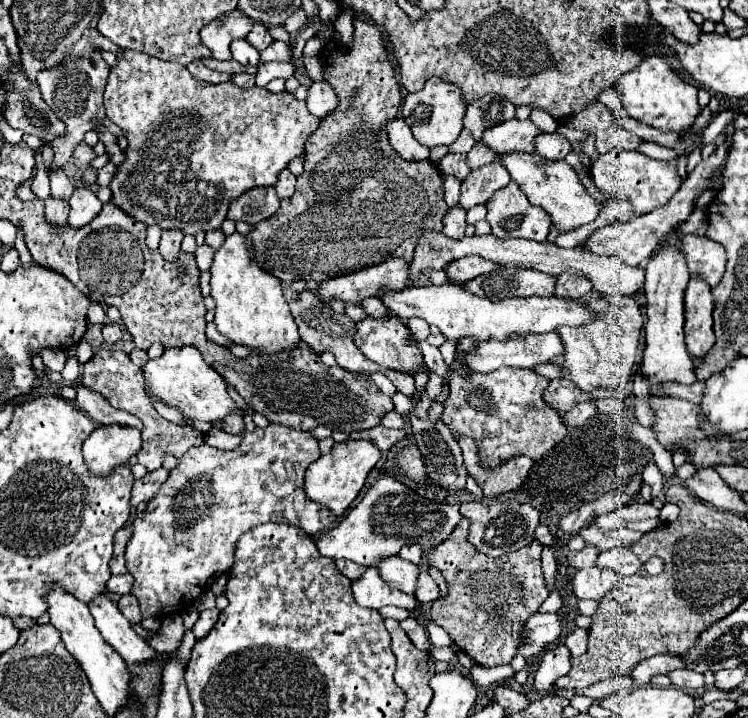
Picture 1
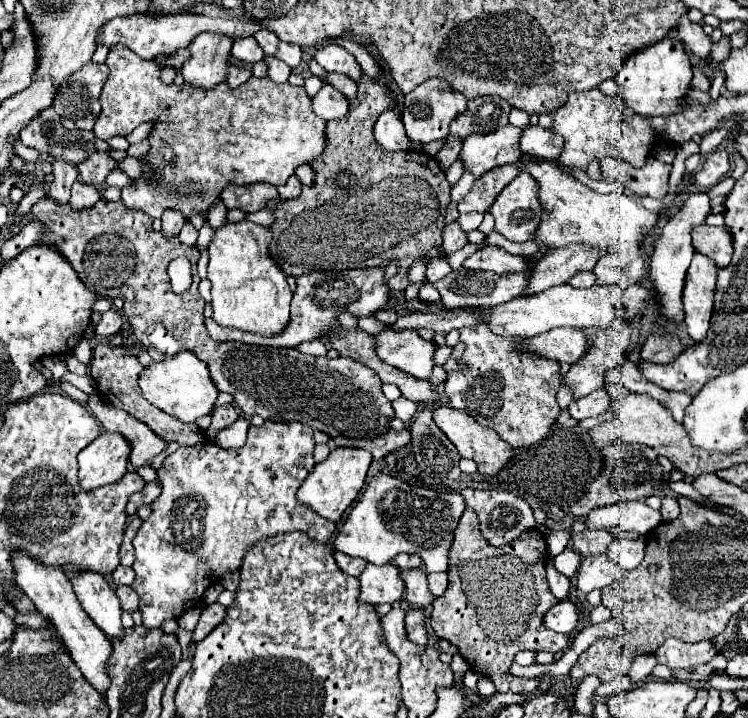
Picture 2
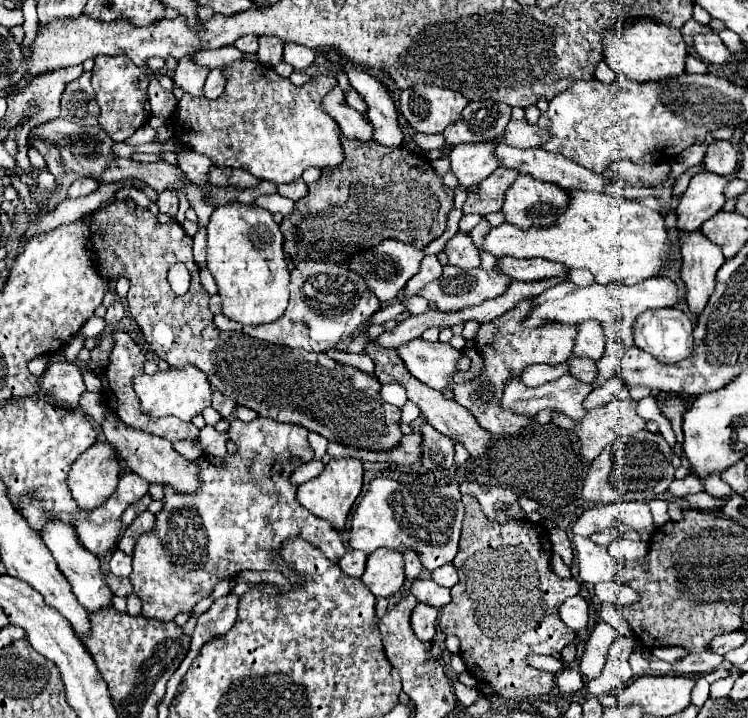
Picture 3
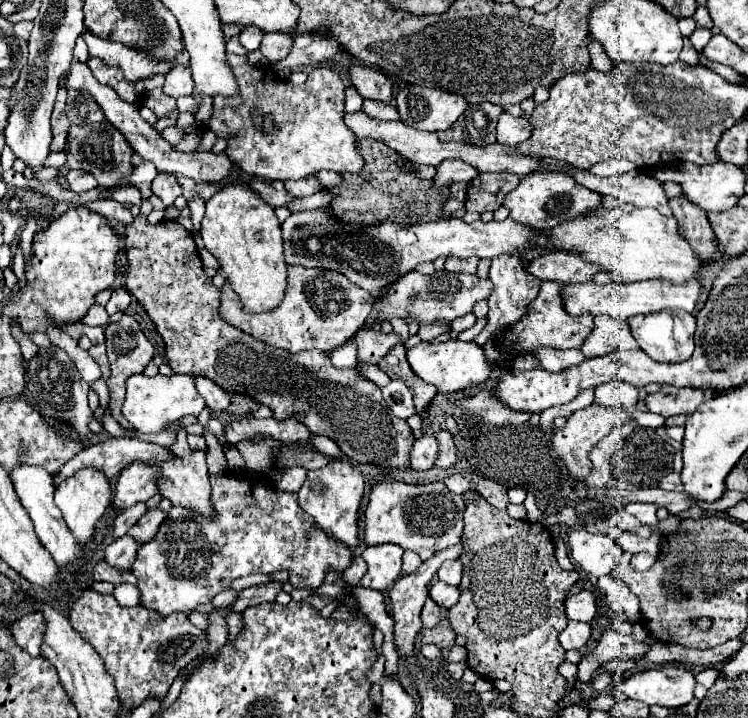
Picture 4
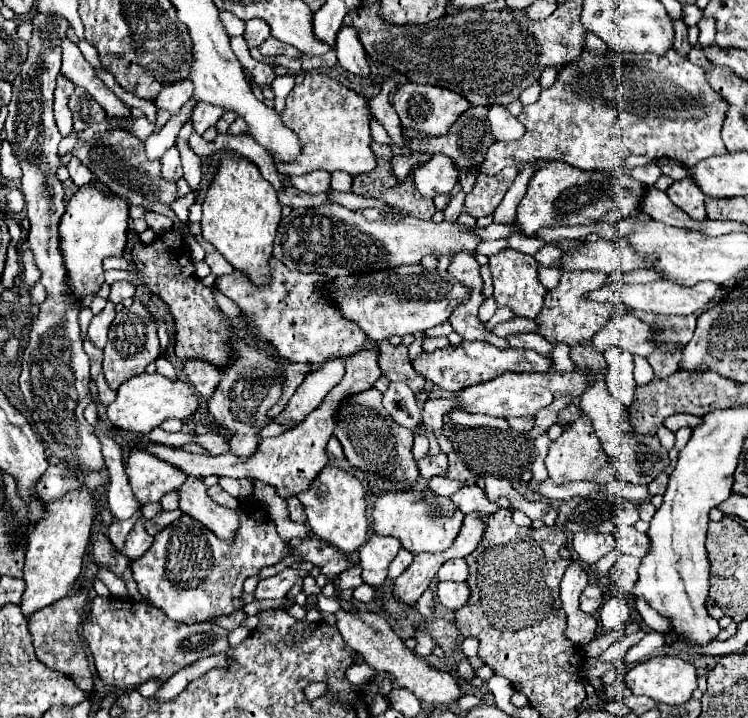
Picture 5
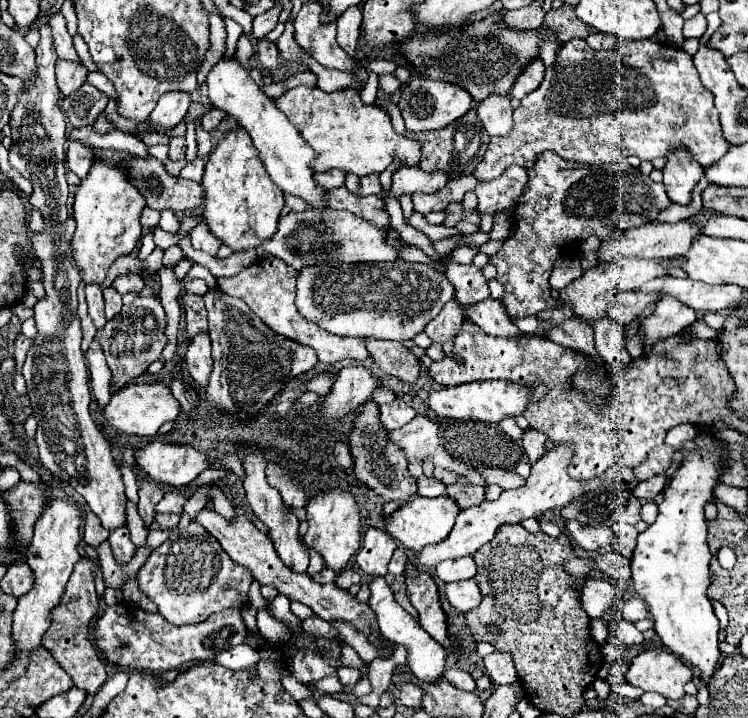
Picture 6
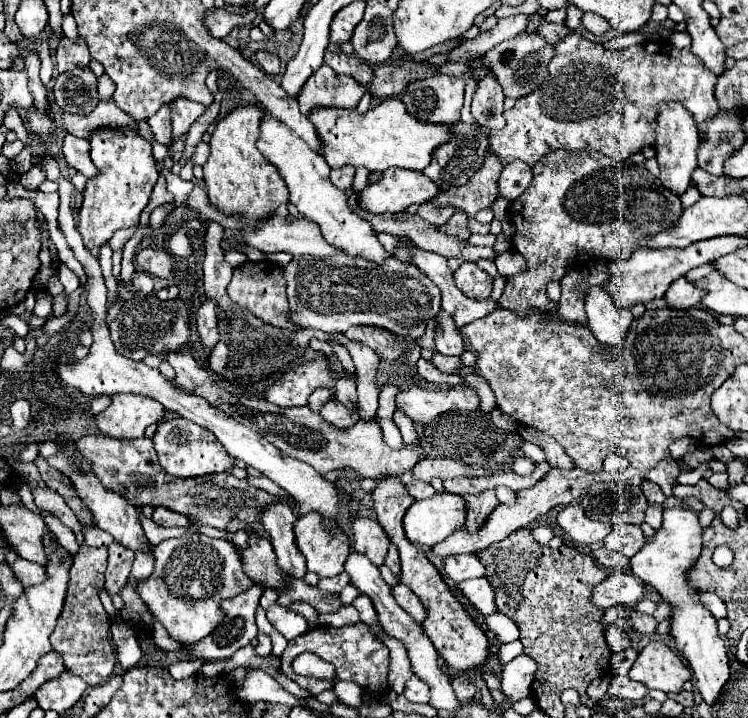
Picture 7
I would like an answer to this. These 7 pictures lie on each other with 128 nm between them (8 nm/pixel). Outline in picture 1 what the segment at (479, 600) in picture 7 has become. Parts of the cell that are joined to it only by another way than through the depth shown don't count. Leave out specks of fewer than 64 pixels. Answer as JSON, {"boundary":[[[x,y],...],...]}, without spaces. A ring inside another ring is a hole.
{"boundary":[[[394,554],[394,556],[388,556],[388,558],[380,560],[376,568],[380,570],[382,580],[390,588],[414,594],[414,590],[416,590],[416,576],[420,572],[420,568],[416,564],[412,564],[412,562],[404,560],[404,558],[400,558],[398,554]]]}

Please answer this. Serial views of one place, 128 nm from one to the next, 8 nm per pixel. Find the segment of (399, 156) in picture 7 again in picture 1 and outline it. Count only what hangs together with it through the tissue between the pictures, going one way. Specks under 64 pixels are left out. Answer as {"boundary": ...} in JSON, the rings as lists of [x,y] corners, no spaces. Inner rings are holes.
{"boundary":[[[124,50],[118,64],[110,68],[104,90],[106,116],[120,126],[128,140],[124,160],[116,166],[110,182],[112,204],[146,226],[158,224],[162,230],[182,230],[196,236],[198,232],[218,230],[226,220],[232,200],[250,188],[274,186],[280,170],[296,156],[304,154],[304,142],[318,128],[320,118],[312,116],[304,100],[296,100],[290,92],[272,94],[266,88],[238,88],[234,82],[218,86],[194,80],[186,66],[164,62]]]}

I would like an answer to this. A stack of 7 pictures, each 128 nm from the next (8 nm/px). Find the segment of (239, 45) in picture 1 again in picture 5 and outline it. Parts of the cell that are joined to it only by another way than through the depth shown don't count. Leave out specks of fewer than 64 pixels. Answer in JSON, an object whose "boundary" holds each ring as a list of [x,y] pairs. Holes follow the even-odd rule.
{"boundary":[[[248,20],[248,22],[246,22],[244,40],[246,40],[248,48],[258,48],[268,36],[270,36],[268,24],[264,24],[262,20]]]}

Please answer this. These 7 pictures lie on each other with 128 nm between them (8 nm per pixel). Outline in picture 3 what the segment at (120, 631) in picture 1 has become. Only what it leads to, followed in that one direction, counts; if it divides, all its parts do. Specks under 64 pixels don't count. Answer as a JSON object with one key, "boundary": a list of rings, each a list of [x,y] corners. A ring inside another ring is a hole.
{"boundary":[[[52,520],[46,522],[44,532],[42,532],[42,540],[48,546],[48,550],[52,552],[52,556],[58,562],[58,568],[62,570],[62,574],[70,580],[72,592],[78,598],[78,602],[90,612],[100,612],[104,608],[112,606],[112,590],[108,588],[104,574],[100,572],[100,560],[96,556],[92,556],[86,548],[82,548],[82,544],[76,540],[76,532],[70,524],[64,524],[60,520]]]}

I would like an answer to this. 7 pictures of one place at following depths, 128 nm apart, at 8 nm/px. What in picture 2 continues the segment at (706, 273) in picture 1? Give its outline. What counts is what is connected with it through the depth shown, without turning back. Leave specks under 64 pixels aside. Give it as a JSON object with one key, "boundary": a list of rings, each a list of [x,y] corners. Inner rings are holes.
{"boundary":[[[696,226],[692,230],[692,246],[694,252],[708,256],[714,260],[716,268],[724,268],[732,260],[732,240],[724,226]]]}

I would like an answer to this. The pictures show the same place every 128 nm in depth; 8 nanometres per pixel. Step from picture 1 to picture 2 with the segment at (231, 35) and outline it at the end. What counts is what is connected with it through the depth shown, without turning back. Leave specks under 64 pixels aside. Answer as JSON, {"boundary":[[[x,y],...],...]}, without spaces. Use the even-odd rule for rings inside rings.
{"boundary":[[[216,32],[198,34],[196,40],[192,40],[192,44],[190,44],[192,58],[188,62],[184,62],[184,66],[182,66],[184,80],[188,84],[192,84],[194,88],[214,88],[218,82],[224,82],[228,78],[228,62],[230,62],[232,42],[234,42],[234,38],[216,34]]]}

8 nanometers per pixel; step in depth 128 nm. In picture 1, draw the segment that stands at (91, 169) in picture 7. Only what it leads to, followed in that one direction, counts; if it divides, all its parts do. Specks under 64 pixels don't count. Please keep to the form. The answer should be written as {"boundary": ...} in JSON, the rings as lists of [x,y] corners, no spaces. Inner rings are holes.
{"boundary":[[[76,188],[70,198],[70,226],[82,228],[90,224],[102,210],[102,202],[90,188]]]}

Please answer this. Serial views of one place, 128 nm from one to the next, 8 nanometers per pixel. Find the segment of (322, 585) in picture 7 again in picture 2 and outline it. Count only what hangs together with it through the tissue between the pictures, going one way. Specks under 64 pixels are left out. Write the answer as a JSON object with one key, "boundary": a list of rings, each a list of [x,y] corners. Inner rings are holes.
{"boundary":[[[336,552],[334,556],[336,556],[336,564],[340,566],[340,570],[346,572],[346,574],[350,574],[350,576],[356,576],[356,578],[364,572],[364,568],[366,568],[366,564],[368,564],[368,562],[364,562],[364,560],[356,560],[356,558],[352,558],[352,556],[344,556],[342,552]]]}

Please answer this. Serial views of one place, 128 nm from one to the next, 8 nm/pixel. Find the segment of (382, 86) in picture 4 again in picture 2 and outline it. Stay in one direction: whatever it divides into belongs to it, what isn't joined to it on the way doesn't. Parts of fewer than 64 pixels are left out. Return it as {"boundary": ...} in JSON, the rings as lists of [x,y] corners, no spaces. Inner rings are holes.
{"boundary":[[[337,44],[322,46],[314,58],[326,72],[340,72],[352,80],[358,80],[362,76],[360,64],[354,60],[354,56]],[[382,112],[374,128],[376,142],[386,150],[412,150],[404,124],[396,112]]]}

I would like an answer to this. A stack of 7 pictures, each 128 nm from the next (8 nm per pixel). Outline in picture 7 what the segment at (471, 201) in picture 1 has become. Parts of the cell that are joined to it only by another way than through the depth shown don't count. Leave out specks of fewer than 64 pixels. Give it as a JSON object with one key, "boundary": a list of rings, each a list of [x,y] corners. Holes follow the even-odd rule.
{"boundary":[[[508,164],[502,168],[502,174],[498,178],[498,196],[506,200],[516,200],[532,182],[532,168],[528,164]]]}

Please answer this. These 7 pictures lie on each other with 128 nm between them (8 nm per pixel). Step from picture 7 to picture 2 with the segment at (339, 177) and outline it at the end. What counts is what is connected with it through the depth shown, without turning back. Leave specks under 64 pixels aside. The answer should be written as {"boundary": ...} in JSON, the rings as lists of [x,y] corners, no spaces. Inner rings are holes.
{"boundary":[[[290,176],[286,184],[278,186],[278,194],[280,194],[280,198],[296,198],[296,196],[300,196],[300,186],[302,186],[300,180],[296,176]]]}

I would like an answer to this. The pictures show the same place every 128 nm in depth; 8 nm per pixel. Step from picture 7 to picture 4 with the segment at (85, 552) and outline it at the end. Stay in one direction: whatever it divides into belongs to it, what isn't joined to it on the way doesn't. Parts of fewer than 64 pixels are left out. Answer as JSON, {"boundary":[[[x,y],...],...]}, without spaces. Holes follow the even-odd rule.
{"boundary":[[[36,612],[18,618],[16,622],[8,624],[10,634],[14,636],[16,644],[24,648],[32,656],[40,656],[40,640],[44,638],[44,620]]]}

